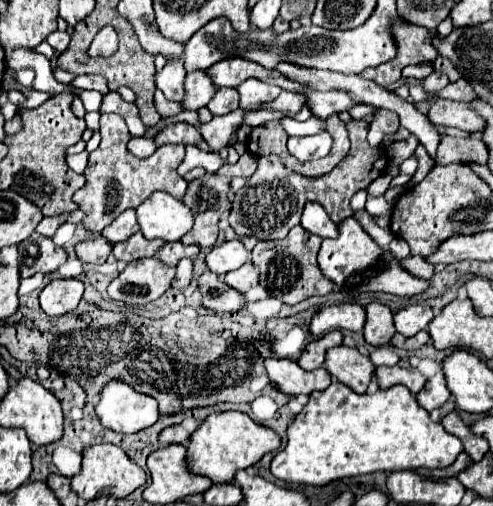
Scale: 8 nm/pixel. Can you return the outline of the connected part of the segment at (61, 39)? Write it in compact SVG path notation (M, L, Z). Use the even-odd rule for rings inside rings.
M56 31L54 32L54 36L50 36L50 38L48 38L48 44L56 50L56 56L50 60L50 64L52 64L52 72L58 68L58 66L56 66L56 58L58 58L58 56L67 49L70 39L71 38L66 31Z

